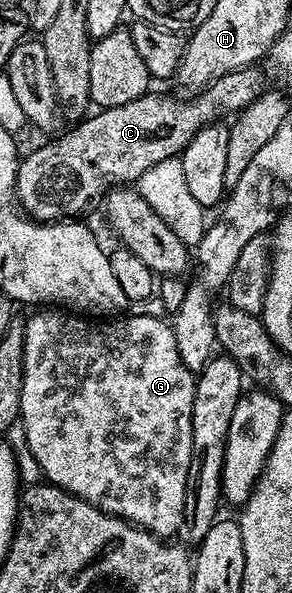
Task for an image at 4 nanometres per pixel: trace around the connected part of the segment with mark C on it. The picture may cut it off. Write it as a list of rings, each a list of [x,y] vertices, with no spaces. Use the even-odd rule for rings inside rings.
[[[250,66],[229,72],[203,91],[185,98],[189,100],[146,94],[118,108],[86,115],[80,123],[70,127],[73,128],[70,132],[62,131],[53,138],[58,140],[35,149],[20,161],[17,203],[28,217],[40,222],[80,217],[80,212],[87,211],[92,200],[100,201],[111,186],[128,185],[151,170],[151,166],[164,159],[180,157],[201,128],[225,118],[221,116],[229,118],[246,108],[263,91],[259,69]]]

